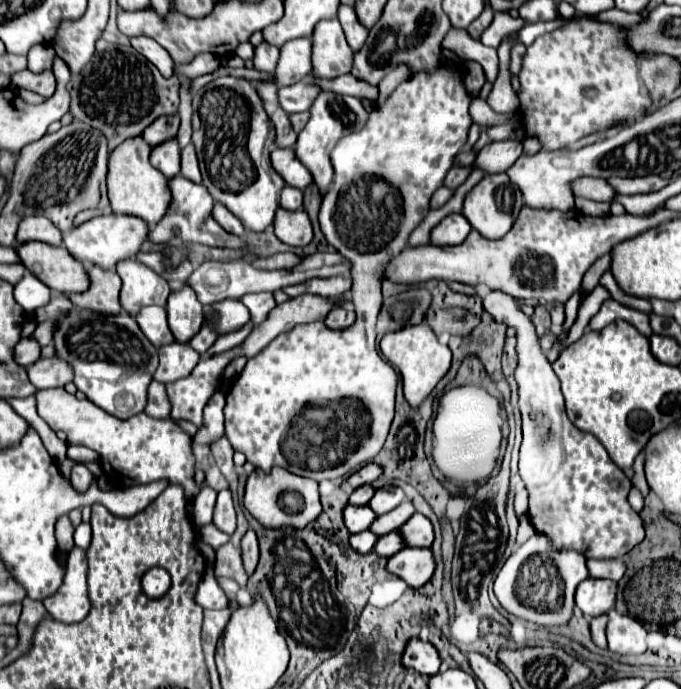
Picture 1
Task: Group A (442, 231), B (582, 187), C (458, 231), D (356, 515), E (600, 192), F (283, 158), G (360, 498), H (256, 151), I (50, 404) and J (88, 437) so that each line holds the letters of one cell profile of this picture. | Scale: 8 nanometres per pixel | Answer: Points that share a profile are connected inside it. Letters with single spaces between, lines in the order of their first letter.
A C
B E
D
F
G
H
I J

